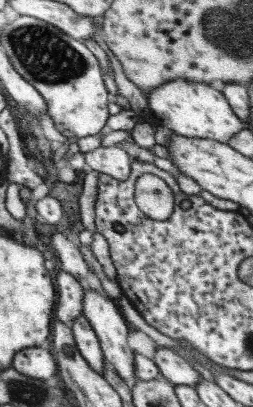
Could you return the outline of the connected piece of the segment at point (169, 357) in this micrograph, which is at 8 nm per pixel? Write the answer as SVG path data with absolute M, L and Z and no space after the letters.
M158 347L151 359L160 374L174 385L194 388L195 384L202 379L198 372L188 365L184 357L177 355L168 347Z

